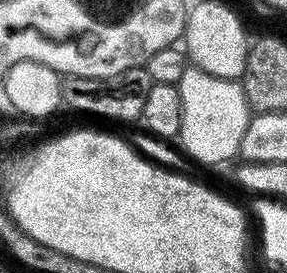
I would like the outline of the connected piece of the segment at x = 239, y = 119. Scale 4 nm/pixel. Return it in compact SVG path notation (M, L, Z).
M198 67L184 68L181 79L177 86L179 91L179 98L181 99L181 127L179 128L179 136L177 138L178 144L183 144L183 149L192 157L195 161L200 161L203 165L219 165L222 161L236 160L239 157L239 148L241 147L241 139L245 135L247 125L251 122L253 116L253 110L250 105L247 104L247 97L243 94L242 84L238 80L230 77L215 77L212 73L207 73L204 69Z

